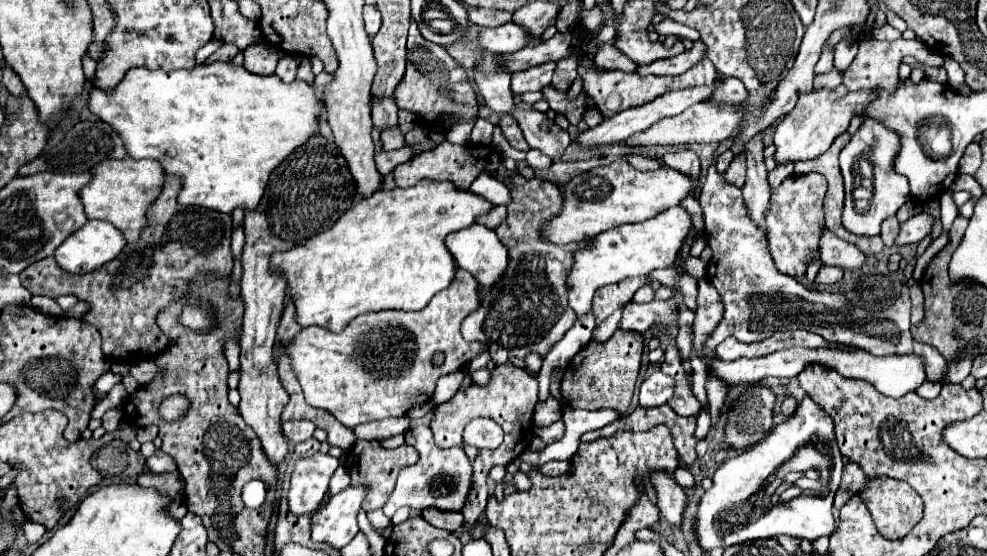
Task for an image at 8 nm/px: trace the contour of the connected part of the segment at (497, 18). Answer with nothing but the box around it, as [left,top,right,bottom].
[469,8,513,28]

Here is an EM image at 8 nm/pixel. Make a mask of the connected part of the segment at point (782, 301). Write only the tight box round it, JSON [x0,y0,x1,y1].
[699,166,945,380]

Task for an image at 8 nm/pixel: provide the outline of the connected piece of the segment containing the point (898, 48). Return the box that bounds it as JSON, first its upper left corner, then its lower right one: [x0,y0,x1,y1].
[843,38,943,92]

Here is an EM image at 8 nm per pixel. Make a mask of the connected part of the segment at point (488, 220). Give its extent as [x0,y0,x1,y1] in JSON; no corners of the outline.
[477,206,507,230]

